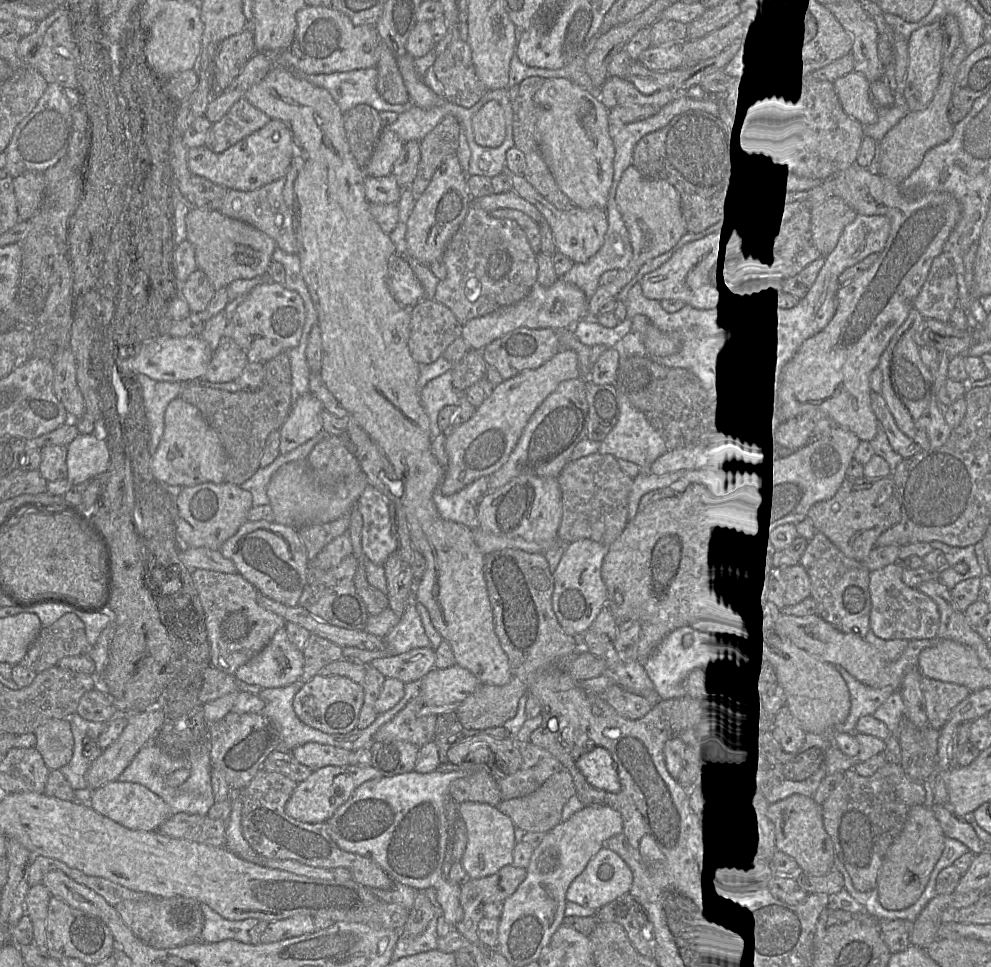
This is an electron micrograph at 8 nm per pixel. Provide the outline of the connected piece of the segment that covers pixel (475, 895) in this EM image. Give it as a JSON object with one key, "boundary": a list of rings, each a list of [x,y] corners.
{"boundary":[[[506,865],[497,873],[479,879],[469,879],[460,886],[460,904],[463,919],[454,926],[472,944],[489,948],[478,937],[478,924],[484,917],[484,908],[492,902],[504,902],[525,880],[526,869]]]}

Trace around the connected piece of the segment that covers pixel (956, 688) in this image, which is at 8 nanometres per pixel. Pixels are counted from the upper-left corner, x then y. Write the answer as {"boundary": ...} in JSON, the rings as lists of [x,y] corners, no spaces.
{"boundary":[[[925,676],[921,677],[920,688],[928,723],[937,730],[948,721],[951,710],[971,693],[963,685],[942,682]]]}

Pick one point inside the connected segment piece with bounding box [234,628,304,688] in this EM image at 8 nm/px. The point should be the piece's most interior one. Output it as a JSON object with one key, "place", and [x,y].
{"place":[280,663]}

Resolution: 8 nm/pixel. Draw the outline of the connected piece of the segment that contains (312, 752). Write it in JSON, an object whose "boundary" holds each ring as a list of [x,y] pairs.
{"boundary":[[[308,742],[294,748],[291,753],[298,762],[314,771],[328,765],[348,765],[352,751],[331,745]]]}

